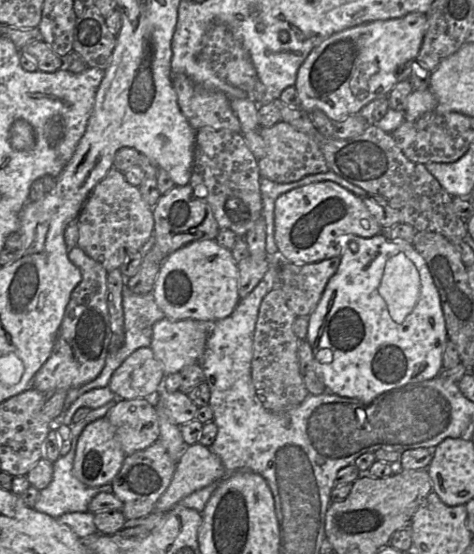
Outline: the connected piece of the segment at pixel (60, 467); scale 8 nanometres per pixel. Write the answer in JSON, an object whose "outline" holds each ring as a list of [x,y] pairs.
{"outline":[[[115,396],[115,398],[112,401],[108,402],[107,404],[101,406],[100,408],[91,410],[86,416],[86,418],[83,419],[82,421],[75,424],[71,424],[70,426],[71,448],[66,455],[60,456],[53,463],[52,480],[46,488],[39,491],[39,496],[33,507],[35,510],[41,513],[45,513],[54,518],[58,518],[59,516],[65,513],[86,512],[88,511],[88,505],[90,501],[96,494],[100,492],[112,493],[111,483],[105,484],[102,486],[97,486],[97,487],[89,487],[83,484],[82,482],[80,482],[73,473],[73,463],[74,463],[74,457],[75,457],[75,452],[76,452],[76,445],[77,445],[79,436],[81,435],[84,428],[91,422],[101,417],[105,417],[109,409],[112,408],[118,401],[121,401],[121,400],[124,400],[124,399],[118,396]]]}

